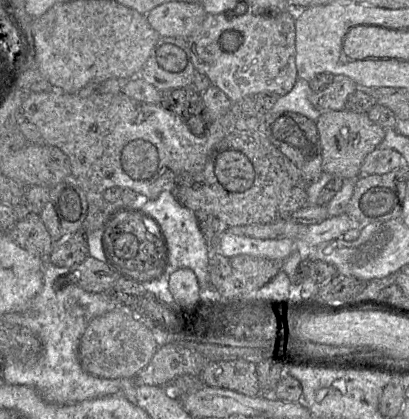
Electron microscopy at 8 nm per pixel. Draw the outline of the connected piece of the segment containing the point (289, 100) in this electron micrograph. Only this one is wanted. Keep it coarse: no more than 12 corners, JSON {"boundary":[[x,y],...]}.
{"boundary":[[298,79],[268,112],[294,112],[316,122],[309,81]]}

